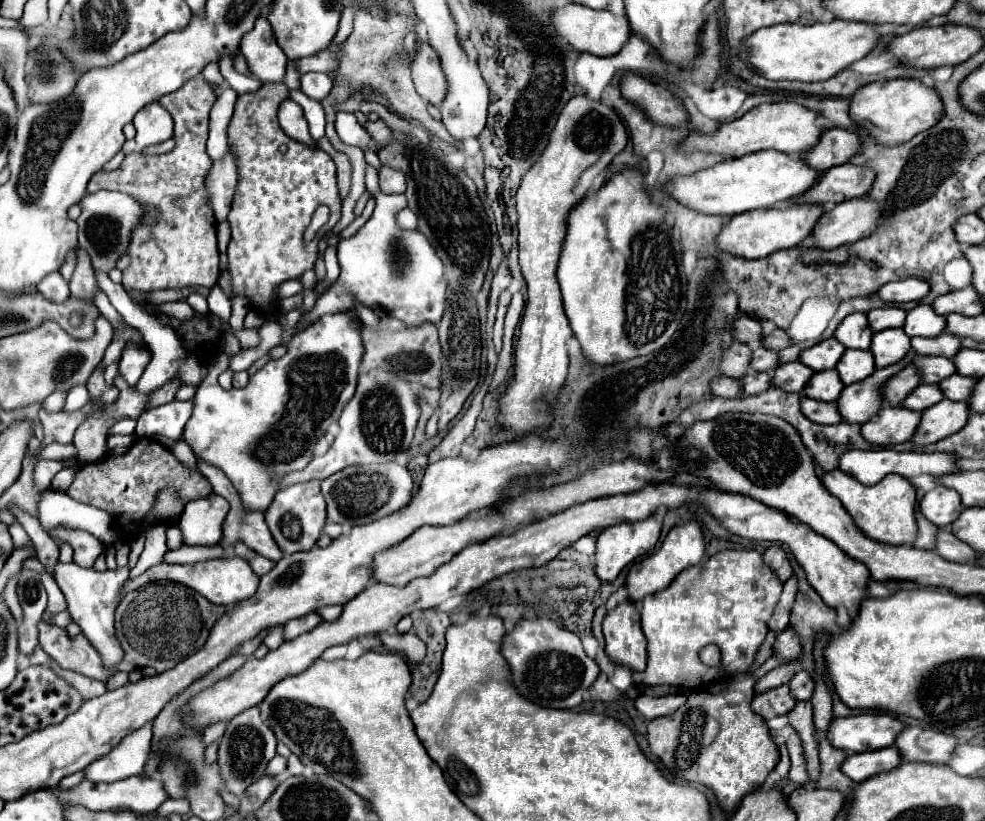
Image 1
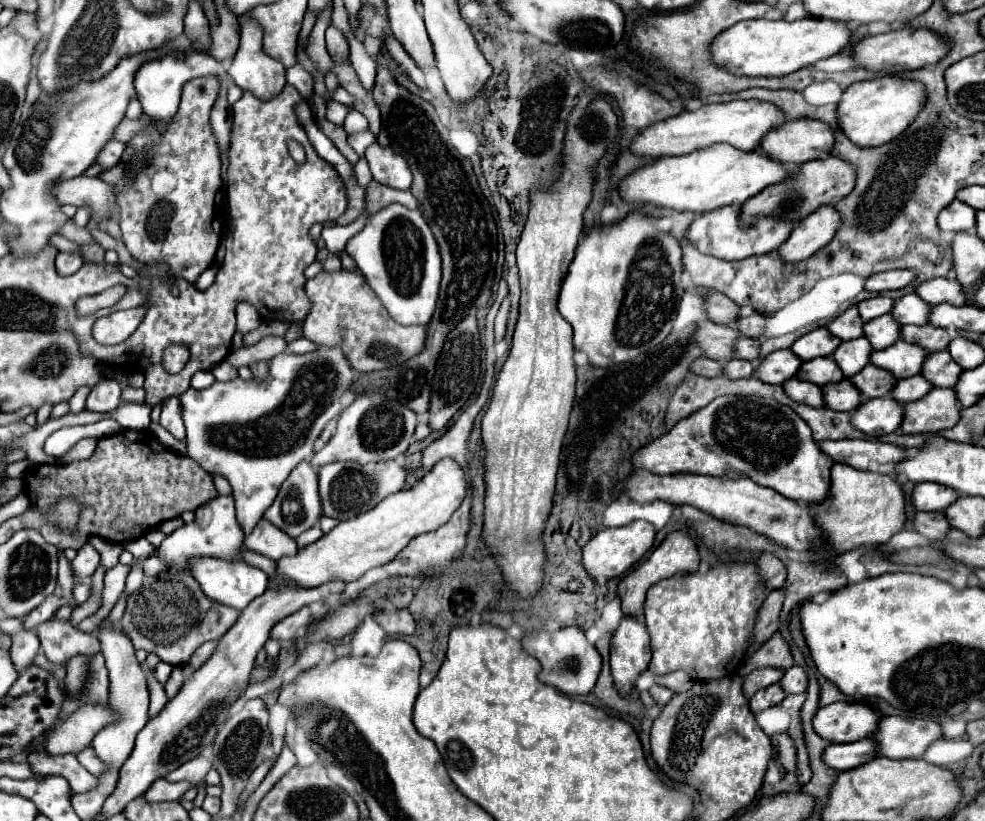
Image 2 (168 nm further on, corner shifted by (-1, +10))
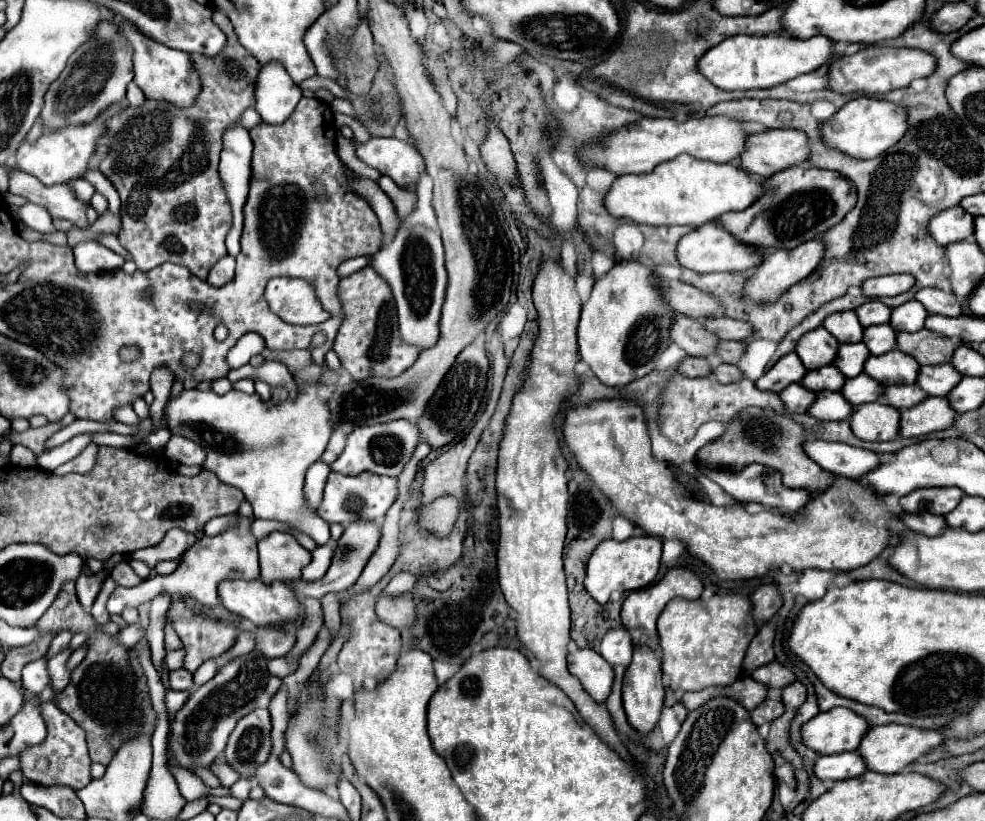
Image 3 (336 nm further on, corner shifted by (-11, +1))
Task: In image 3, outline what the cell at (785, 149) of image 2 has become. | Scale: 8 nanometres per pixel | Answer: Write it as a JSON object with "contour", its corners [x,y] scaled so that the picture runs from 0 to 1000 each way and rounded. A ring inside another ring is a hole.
{"contour":[[[786,157],[763,162],[757,167],[751,206],[765,211],[774,218],[820,196],[820,167],[806,157]]]}

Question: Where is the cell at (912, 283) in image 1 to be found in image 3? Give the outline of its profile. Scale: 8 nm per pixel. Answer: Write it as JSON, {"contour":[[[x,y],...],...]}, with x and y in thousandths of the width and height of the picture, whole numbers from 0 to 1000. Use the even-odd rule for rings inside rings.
{"contour":[[[914,333],[914,335],[897,335],[897,337],[883,337],[875,345],[875,357],[879,362],[908,362],[922,354],[928,347],[928,337]]]}

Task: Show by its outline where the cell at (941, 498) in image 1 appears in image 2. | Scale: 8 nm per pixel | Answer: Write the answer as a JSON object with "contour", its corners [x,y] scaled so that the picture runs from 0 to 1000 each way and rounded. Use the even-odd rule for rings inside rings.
{"contour":[[[934,587],[926,599],[926,614],[930,616],[930,621],[956,624],[962,614],[969,614],[971,609],[973,599],[969,594],[946,587]]]}

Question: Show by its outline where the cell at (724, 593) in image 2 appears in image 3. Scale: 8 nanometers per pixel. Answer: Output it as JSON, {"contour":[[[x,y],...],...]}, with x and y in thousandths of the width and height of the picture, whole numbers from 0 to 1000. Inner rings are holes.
{"contour":[[[745,722],[725,725],[719,732],[682,730],[676,737],[668,754],[668,773],[674,795],[674,834],[680,837],[686,849],[717,837],[737,837],[753,825],[753,803],[770,766],[761,739],[759,727]]]}

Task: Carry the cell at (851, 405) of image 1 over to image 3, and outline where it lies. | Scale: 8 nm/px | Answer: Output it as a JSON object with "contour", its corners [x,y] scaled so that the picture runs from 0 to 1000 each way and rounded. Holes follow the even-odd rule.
{"contour":[[[835,476],[828,479],[826,493],[818,503],[830,513],[857,513],[863,508],[865,493],[851,476]]]}

